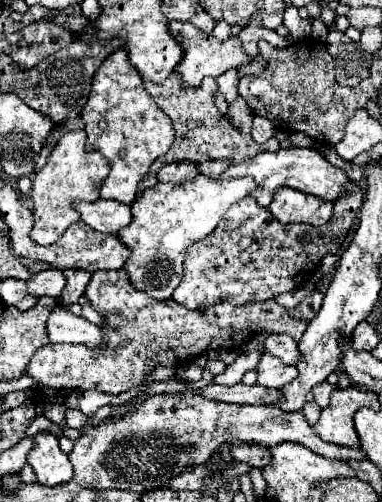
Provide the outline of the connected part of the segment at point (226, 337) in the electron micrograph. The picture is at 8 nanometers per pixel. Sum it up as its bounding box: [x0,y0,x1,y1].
[27,269,307,395]

